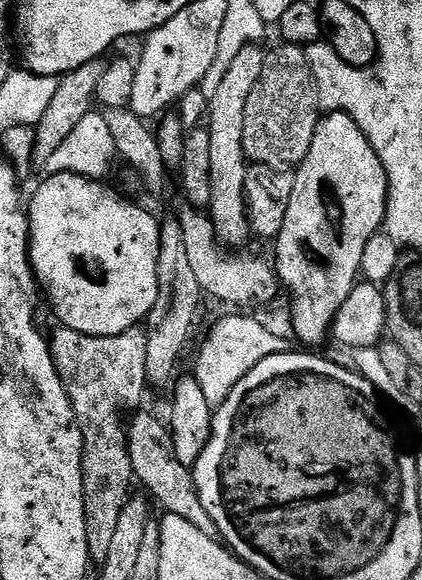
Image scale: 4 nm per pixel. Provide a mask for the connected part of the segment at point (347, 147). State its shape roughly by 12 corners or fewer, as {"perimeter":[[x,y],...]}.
{"perimeter":[[321,117],[295,167],[276,273],[305,347],[372,346],[363,284],[388,177],[362,128]]}

